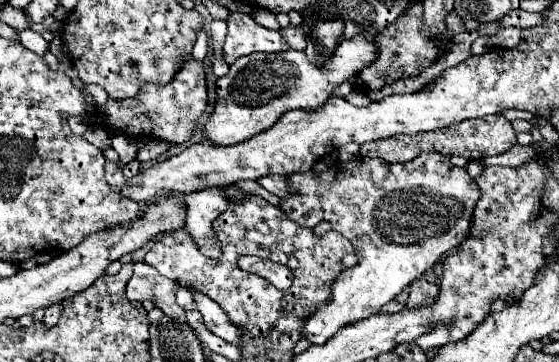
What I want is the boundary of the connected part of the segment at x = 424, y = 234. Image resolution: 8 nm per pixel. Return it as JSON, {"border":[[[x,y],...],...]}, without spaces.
{"border":[[[435,153],[419,155],[409,163],[387,163],[383,159],[357,157],[345,163],[337,163],[319,175],[313,171],[307,171],[305,175],[295,173],[289,177],[289,189],[297,191],[291,193],[291,197],[281,199],[281,209],[289,215],[289,219],[295,219],[299,225],[307,227],[315,227],[319,221],[329,221],[335,231],[353,243],[355,255],[359,259],[355,267],[345,269],[335,279],[331,287],[333,301],[323,305],[307,319],[303,337],[315,345],[327,343],[339,331],[339,327],[379,313],[379,309],[395,299],[397,293],[425,275],[441,259],[441,255],[459,247],[471,233],[473,211],[481,197],[481,191],[475,179],[467,175],[467,169],[455,167],[449,157]]]}

